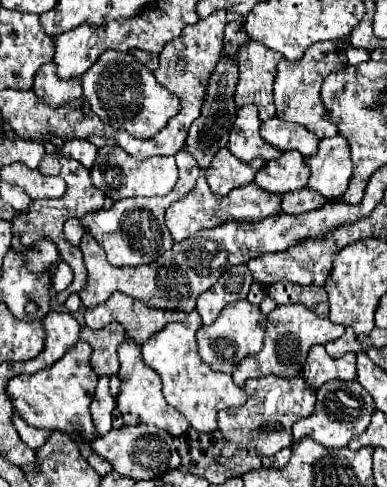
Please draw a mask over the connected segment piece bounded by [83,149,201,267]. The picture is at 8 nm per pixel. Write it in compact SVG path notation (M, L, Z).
M181 149L177 155L177 167L179 167L179 181L173 187L171 193L165 197L151 197L151 199L121 199L113 201L109 209L101 209L97 213L89 213L83 217L83 225L87 227L87 233L91 233L99 245L107 253L107 261L115 267L127 267L127 265L143 265L143 263L153 263L157 257L161 257L167 249L173 245L173 237L169 229L165 227L163 215L165 209L173 203L183 199L193 187L197 177L201 175L201 169L193 155L187 149Z

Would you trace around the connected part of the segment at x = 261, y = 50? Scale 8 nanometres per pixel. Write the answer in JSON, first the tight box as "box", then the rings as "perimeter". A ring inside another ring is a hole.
{"box":[235,41,279,119],"perimeter":[[[249,41],[239,49],[239,81],[235,87],[235,105],[253,103],[259,109],[259,119],[275,117],[273,105],[273,77],[279,53],[263,43]]]}

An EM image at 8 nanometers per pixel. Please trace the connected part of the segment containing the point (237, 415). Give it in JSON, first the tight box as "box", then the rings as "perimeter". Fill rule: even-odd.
{"box":[219,375,315,457],"perimeter":[[[277,375],[251,379],[245,383],[245,393],[247,393],[245,405],[241,405],[239,409],[227,409],[219,413],[219,431],[227,441],[227,445],[221,451],[225,457],[233,457],[237,449],[249,447],[255,447],[261,457],[265,455],[269,457],[285,447],[291,447],[293,423],[301,417],[309,417],[315,409],[315,391],[307,387],[301,375],[295,375],[291,379]]]}

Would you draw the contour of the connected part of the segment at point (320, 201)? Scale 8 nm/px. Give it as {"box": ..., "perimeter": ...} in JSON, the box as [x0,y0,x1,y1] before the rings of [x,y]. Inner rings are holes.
{"box":[283,187,333,215],"perimeter":[[[303,187],[303,189],[297,189],[297,191],[291,191],[291,193],[285,193],[283,195],[283,213],[289,213],[289,215],[299,215],[299,213],[305,213],[305,211],[313,211],[313,209],[321,209],[323,205],[331,203],[333,199],[327,199],[323,197],[321,193],[313,191],[311,187]]]}

